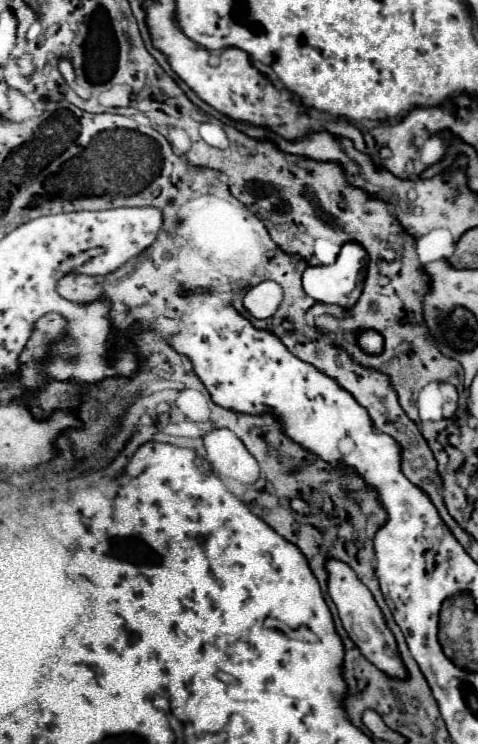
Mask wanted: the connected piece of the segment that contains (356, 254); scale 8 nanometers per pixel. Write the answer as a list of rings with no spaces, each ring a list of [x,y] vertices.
[[[343,244],[341,246],[341,252],[335,260],[335,264],[331,266],[309,266],[305,272],[303,272],[303,290],[317,302],[323,302],[323,304],[333,304],[333,306],[339,306],[343,308],[345,312],[349,312],[359,296],[361,296],[361,290],[363,290],[363,280],[365,280],[365,266],[367,266],[367,252],[363,250],[363,246],[359,244]]]

